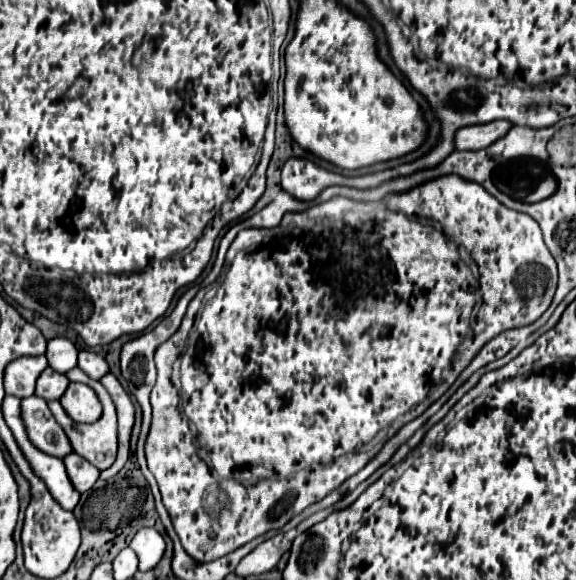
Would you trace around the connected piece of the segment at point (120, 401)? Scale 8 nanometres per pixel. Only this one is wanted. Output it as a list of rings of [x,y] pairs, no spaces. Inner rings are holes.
[[[107,373],[101,379],[101,383],[109,391],[109,395],[113,397],[113,403],[117,407],[117,417],[119,417],[119,453],[117,453],[117,459],[109,469],[101,471],[101,479],[111,479],[123,469],[123,465],[129,459],[129,441],[131,441],[131,427],[135,423],[135,407],[113,373]]]

